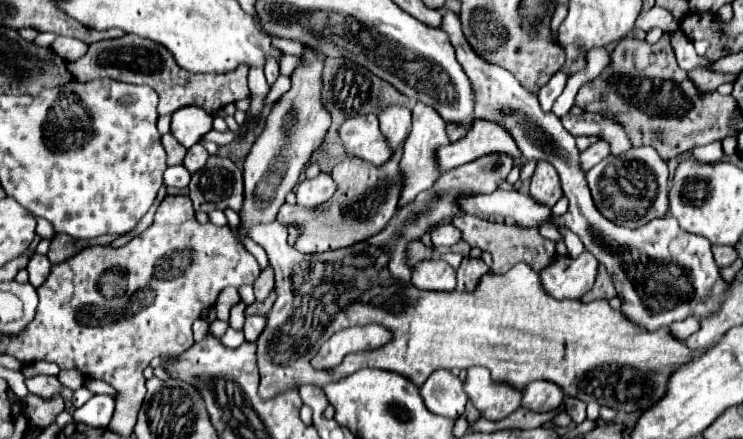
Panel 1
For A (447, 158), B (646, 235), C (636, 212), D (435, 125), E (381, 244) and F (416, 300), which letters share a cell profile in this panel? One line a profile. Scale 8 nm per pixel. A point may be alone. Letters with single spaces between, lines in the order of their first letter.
A
B
C
D
E F

